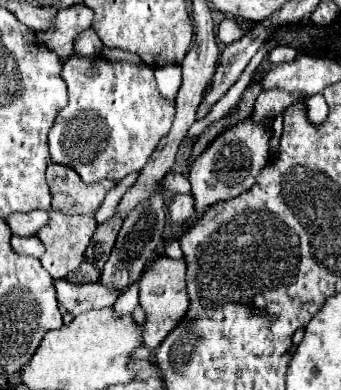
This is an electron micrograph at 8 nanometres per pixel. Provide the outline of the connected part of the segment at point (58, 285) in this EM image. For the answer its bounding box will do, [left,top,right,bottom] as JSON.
[54,278,120,316]

